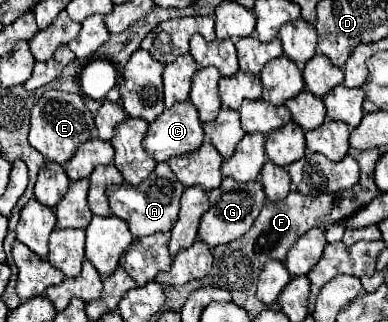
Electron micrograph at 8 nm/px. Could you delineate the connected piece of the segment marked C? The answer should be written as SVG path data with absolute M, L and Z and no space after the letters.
M176 102L148 126L144 148L156 162L164 162L200 148L202 138L202 124L192 102Z

